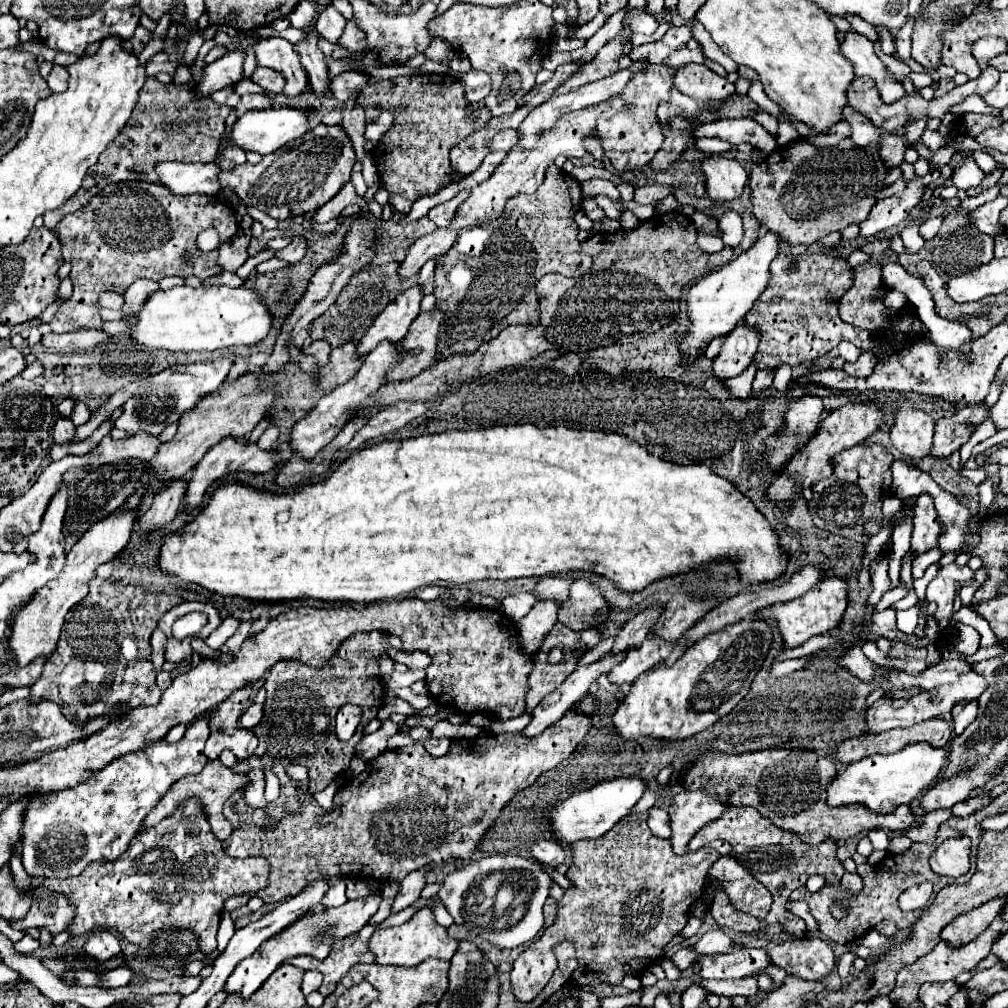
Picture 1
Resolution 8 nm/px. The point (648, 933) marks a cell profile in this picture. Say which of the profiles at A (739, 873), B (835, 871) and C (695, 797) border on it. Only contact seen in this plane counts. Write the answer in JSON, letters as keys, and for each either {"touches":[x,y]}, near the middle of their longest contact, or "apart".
{"A":{"touches":[705,877]},"B":{"touches":[697,849]},"C":{"touches":[672,849]}}

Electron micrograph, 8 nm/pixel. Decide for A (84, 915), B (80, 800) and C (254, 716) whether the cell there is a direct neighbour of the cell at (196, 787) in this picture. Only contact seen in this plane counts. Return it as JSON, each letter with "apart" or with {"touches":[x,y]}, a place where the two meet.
{"A":{"touches":[176,810]},"B":{"touches":[167,791]},"C":"apart"}

